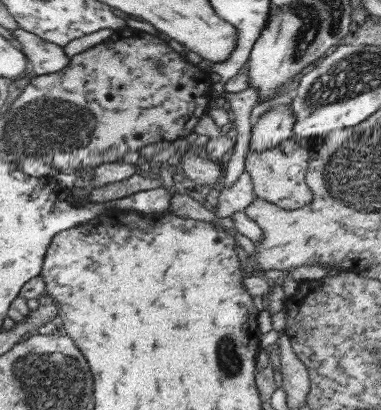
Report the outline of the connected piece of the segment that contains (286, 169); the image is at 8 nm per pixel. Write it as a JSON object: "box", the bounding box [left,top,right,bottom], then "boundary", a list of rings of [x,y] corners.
{"box":[243,137,313,209],"boundary":[[[291,137],[262,152],[249,150],[243,165],[244,171],[249,174],[255,197],[280,209],[297,209],[306,206],[313,197],[308,185],[304,183],[307,162],[308,147]]]}

